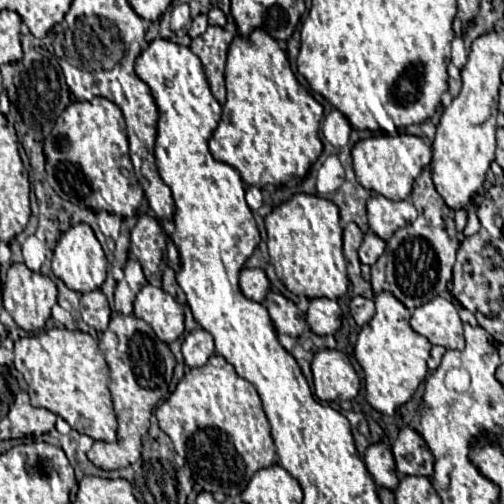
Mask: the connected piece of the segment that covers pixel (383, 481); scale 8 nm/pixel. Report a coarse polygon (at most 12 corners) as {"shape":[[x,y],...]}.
{"shape":[[388,444],[368,446],[366,468],[378,488],[396,490],[394,458]]}

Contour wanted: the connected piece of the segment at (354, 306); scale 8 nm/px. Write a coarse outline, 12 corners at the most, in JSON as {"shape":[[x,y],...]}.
{"shape":[[354,296],[350,302],[356,324],[362,328],[376,314],[374,302]]}

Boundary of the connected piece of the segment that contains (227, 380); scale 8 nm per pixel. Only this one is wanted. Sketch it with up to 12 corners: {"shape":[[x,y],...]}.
{"shape":[[220,354],[158,406],[214,496],[276,462],[258,392]]}

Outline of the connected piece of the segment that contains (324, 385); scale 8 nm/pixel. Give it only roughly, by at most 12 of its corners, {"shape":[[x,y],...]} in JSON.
{"shape":[[318,350],[314,392],[322,402],[352,400],[360,378],[348,356]]}

